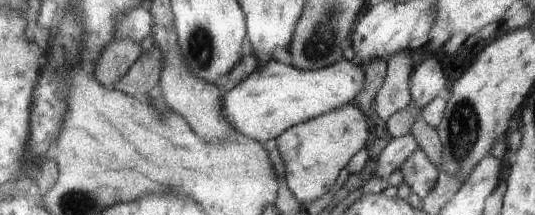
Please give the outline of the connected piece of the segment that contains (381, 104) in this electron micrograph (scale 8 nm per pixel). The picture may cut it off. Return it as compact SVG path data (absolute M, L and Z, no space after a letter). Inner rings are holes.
M409 50L390 56L384 86L375 99L376 112L385 122L390 121L401 109L407 108L412 101L408 88L410 69Z

